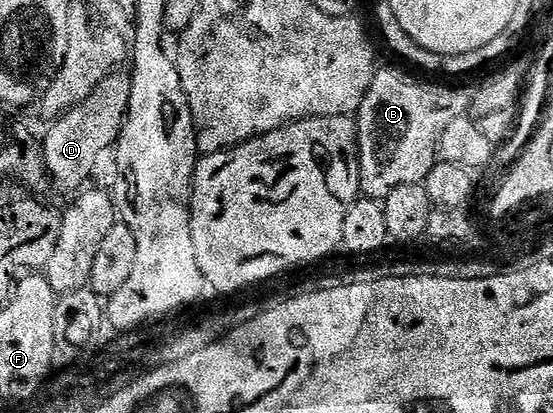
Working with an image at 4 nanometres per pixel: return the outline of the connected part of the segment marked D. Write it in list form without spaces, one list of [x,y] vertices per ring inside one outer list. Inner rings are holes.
[[[118,71],[103,79],[95,91],[83,103],[79,103],[68,113],[56,118],[49,129],[49,134],[43,137],[43,156],[45,169],[48,176],[53,181],[57,180],[65,189],[80,190],[85,180],[97,169],[97,164],[101,161],[101,156],[105,152],[110,152],[111,147],[116,146],[117,136],[121,134],[121,128],[125,122],[125,116],[129,110],[129,100],[131,99],[131,76],[128,72]]]

